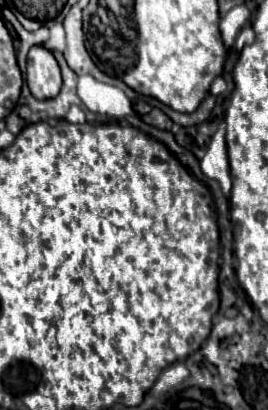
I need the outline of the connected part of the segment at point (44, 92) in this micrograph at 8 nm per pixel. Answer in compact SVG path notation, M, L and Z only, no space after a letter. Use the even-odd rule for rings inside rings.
M33 46L27 58L27 84L37 100L55 98L61 90L61 70L55 56L43 48Z

